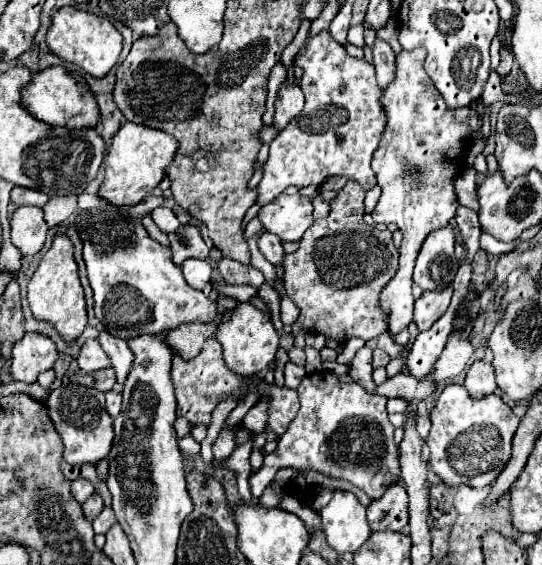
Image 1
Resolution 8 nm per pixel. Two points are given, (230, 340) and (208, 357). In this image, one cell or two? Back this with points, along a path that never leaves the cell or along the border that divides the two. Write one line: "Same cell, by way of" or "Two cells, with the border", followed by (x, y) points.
Two cells, with the border (214, 337), (222, 346), (223, 360), (226, 367), (236, 375), (254, 377)

